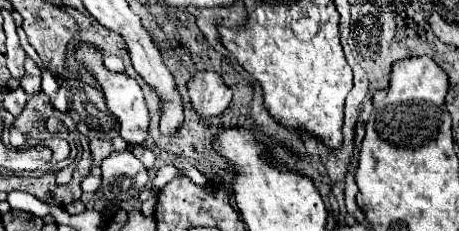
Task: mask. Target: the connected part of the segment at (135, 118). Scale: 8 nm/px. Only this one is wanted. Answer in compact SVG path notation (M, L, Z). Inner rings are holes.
M80 45L80 47L76 47L76 59L80 63L84 63L86 69L96 77L96 81L98 81L104 97L106 97L110 113L116 115L116 119L120 121L120 137L124 141L132 143L132 145L142 145L144 139L146 139L146 133L148 133L150 117L148 117L148 109L146 109L146 103L144 103L144 95L142 95L140 85L132 77L128 77L126 73L112 73L112 71L104 69L102 55L92 45Z

